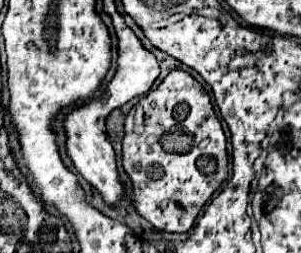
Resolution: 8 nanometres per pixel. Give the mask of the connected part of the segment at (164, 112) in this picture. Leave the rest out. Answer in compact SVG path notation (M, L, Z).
M173 70L125 116L121 162L133 182L129 194L139 216L167 232L189 232L207 200L227 180L221 122L207 90L187 72Z

